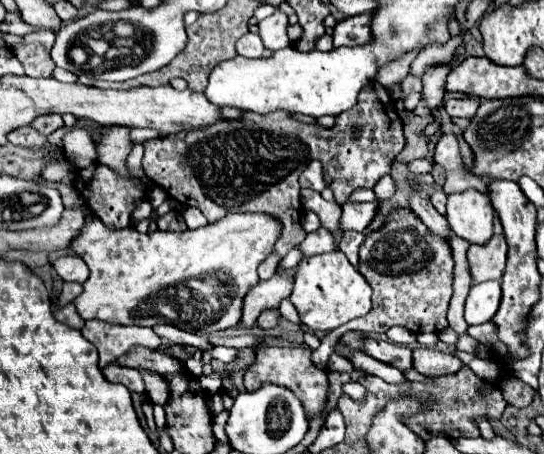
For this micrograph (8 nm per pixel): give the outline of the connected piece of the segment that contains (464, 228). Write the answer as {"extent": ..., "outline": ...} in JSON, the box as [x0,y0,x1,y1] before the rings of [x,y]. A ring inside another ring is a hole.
{"extent":[446,189,494,245],"outline":[[[476,189],[448,195],[446,219],[450,223],[450,229],[468,243],[486,245],[494,235],[494,209],[490,197]]]}

